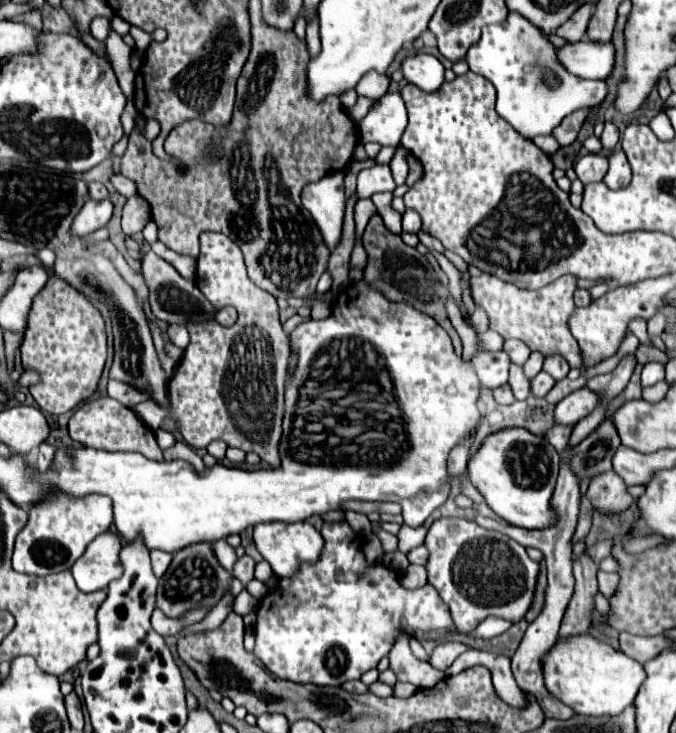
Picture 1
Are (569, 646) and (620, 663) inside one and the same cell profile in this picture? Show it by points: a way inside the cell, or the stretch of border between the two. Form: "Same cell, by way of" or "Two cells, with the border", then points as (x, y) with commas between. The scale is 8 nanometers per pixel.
Same cell, by way of (594, 664)

